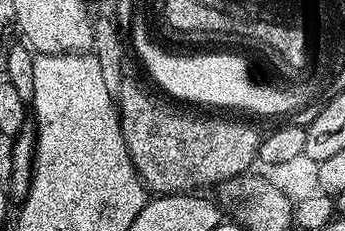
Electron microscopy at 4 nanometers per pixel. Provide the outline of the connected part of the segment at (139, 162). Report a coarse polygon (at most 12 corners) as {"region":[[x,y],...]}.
{"region":[[122,83],[141,183],[185,194],[244,177],[262,137]]}

